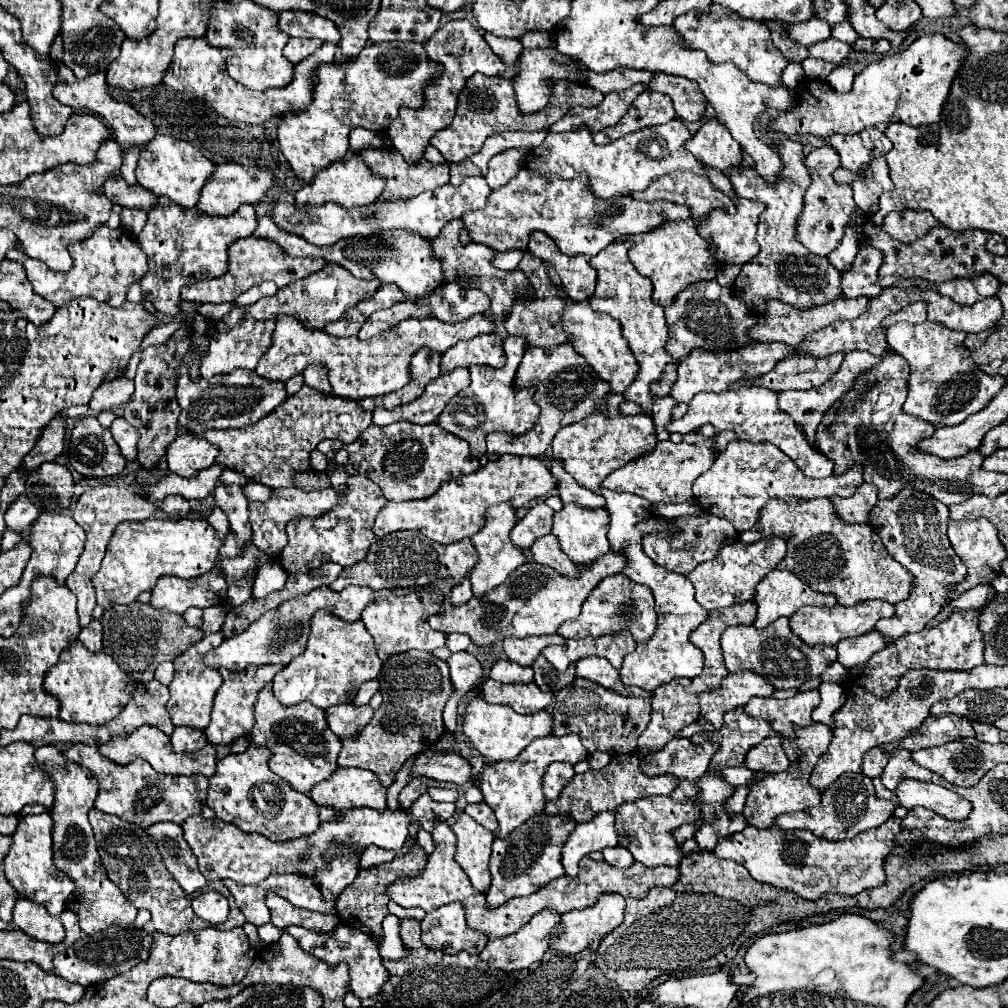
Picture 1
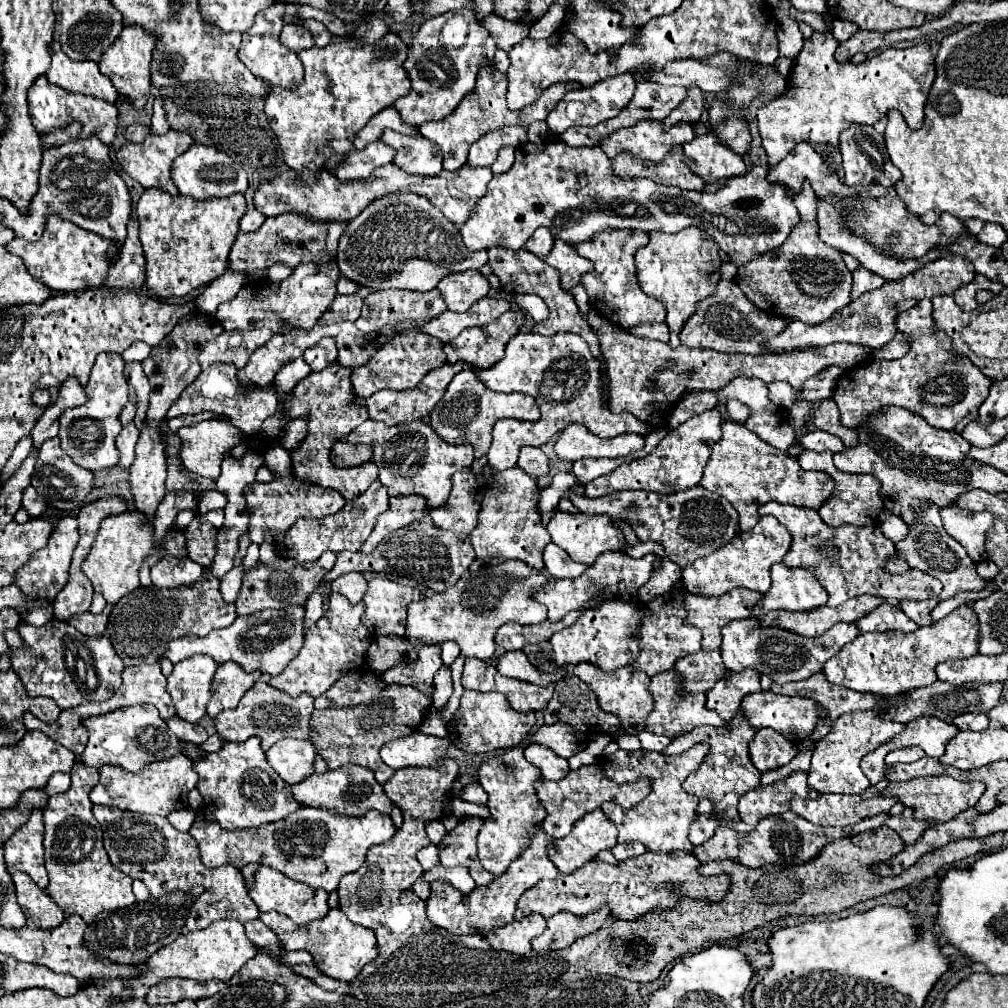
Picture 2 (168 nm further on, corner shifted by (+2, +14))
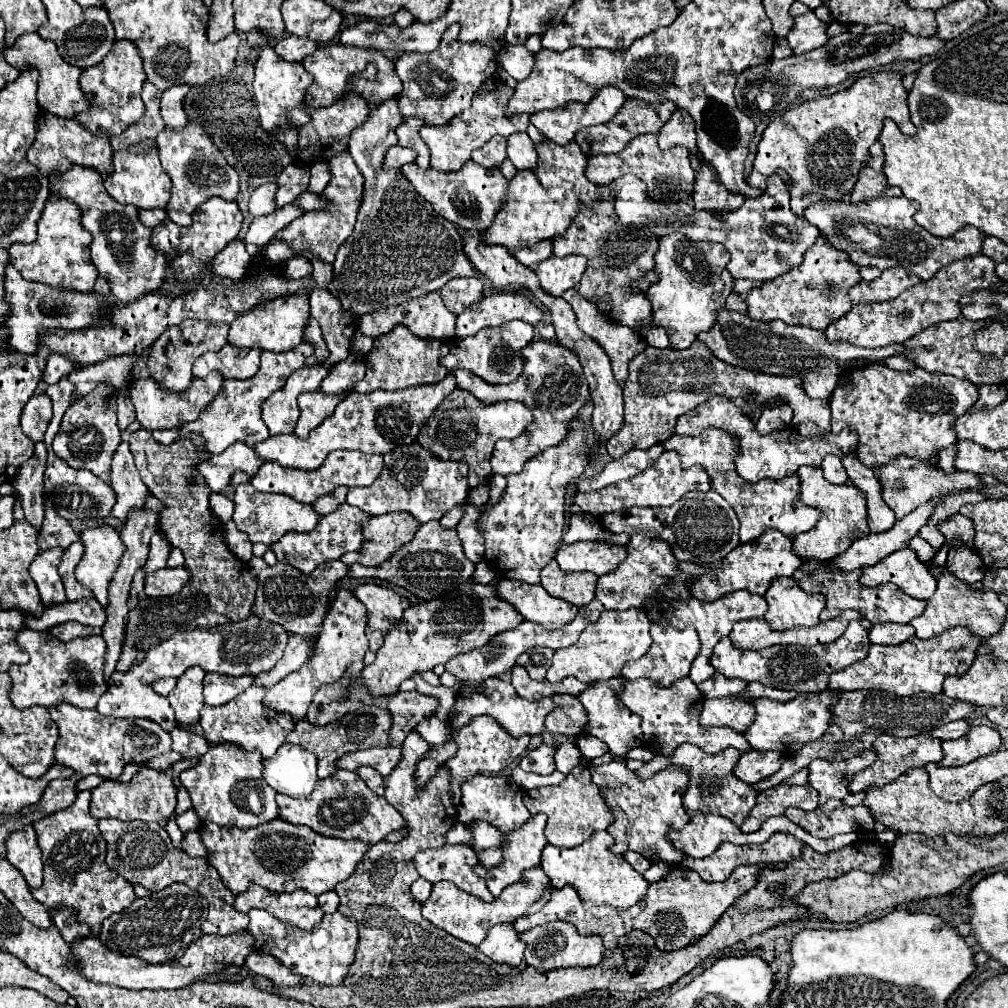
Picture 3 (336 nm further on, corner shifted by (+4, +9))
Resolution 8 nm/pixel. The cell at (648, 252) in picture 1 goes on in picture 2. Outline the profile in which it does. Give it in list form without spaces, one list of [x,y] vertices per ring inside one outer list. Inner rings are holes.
[[[686,227],[682,229],[680,233],[660,233],[660,231],[650,231],[650,243],[640,247],[636,251],[636,267],[638,267],[638,281],[640,281],[640,287],[644,289],[646,295],[654,297],[654,299],[660,299],[666,307],[666,323],[670,325],[670,345],[672,347],[678,347],[680,345],[680,339],[678,339],[678,331],[682,329],[684,321],[690,317],[690,313],[694,313],[694,305],[702,299],[702,297],[708,297],[712,291],[714,291],[714,285],[718,283],[720,279],[720,255],[718,255],[718,245],[714,245],[714,239],[710,239],[702,229],[698,227]]]

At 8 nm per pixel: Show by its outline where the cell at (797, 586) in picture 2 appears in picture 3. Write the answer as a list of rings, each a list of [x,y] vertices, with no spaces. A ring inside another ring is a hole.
[[[776,578],[776,582],[772,582],[772,586],[768,588],[764,598],[768,602],[768,612],[764,618],[778,632],[794,628],[794,626],[816,626],[816,624],[820,624],[818,616],[826,606],[822,594],[806,594],[794,578]]]

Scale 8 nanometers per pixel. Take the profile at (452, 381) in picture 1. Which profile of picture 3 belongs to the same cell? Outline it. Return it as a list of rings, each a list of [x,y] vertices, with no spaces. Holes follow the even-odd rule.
[[[450,374],[442,382],[432,384],[432,386],[404,388],[396,392],[384,392],[384,390],[376,390],[370,394],[354,392],[344,402],[340,402],[332,418],[326,418],[320,428],[310,432],[308,438],[300,438],[296,434],[270,436],[266,442],[256,444],[256,452],[268,462],[278,462],[286,468],[298,468],[306,472],[320,468],[332,450],[358,450],[364,454],[388,454],[402,444],[412,444],[420,428],[436,410],[436,406],[454,388],[456,388],[456,380]]]

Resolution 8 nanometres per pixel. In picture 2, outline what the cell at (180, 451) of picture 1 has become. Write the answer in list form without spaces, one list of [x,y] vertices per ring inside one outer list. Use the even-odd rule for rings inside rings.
[[[218,419],[182,427],[176,433],[182,443],[182,465],[188,471],[208,479],[218,477],[218,465],[222,463],[222,457],[226,457],[228,451],[244,439],[244,433],[240,429]]]

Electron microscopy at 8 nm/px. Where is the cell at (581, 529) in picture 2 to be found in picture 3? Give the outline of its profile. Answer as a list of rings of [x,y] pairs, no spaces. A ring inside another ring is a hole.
[[[604,542],[562,544],[556,554],[556,562],[562,572],[592,572],[596,576],[614,572],[624,558],[624,546],[608,546]]]

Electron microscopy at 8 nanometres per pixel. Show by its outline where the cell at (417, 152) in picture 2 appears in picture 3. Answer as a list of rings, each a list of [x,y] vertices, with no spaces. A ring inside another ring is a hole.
[[[406,118],[400,126],[398,126],[398,130],[396,130],[396,134],[398,134],[398,144],[400,146],[406,146],[406,148],[412,148],[412,150],[416,150],[418,152],[418,160],[416,160],[416,164],[420,166],[420,168],[428,168],[430,166],[430,154],[428,154],[428,146],[424,144],[424,140],[420,138],[420,128],[424,126],[424,122],[420,122],[420,118]]]

